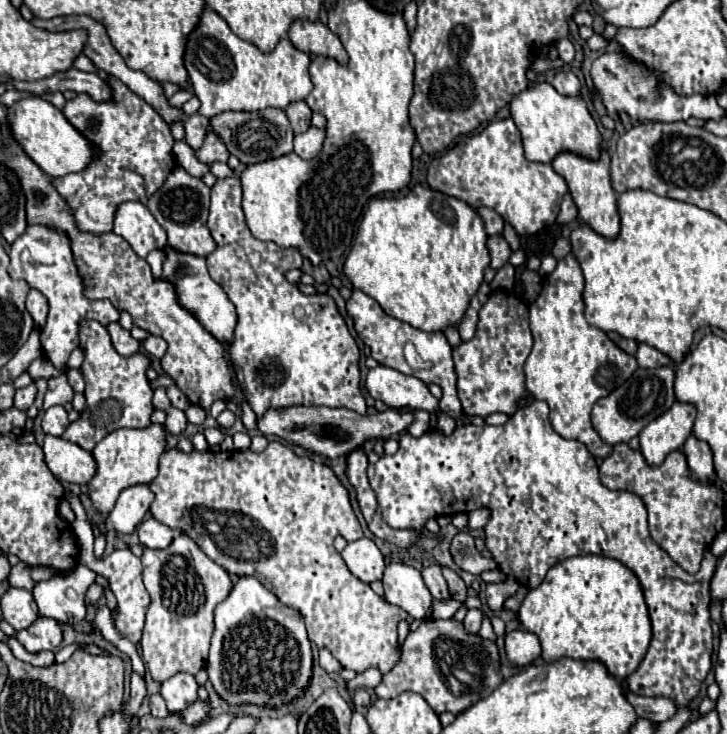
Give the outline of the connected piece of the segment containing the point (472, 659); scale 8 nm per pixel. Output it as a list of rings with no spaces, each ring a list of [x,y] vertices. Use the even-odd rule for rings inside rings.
[[[434,620],[422,622],[404,640],[404,652],[398,664],[382,676],[382,682],[374,688],[378,698],[394,698],[400,692],[412,690],[424,696],[436,714],[452,712],[462,714],[474,702],[490,696],[502,684],[498,648],[490,640],[482,640],[478,634],[466,634],[462,622]]]

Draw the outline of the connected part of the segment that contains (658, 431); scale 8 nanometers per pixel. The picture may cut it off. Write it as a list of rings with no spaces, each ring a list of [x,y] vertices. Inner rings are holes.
[[[676,402],[666,414],[658,416],[640,432],[640,452],[648,466],[660,466],[666,456],[680,450],[692,434],[696,410],[692,404]]]

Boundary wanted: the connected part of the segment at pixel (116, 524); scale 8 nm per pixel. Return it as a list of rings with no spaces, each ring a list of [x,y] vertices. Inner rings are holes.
[[[136,484],[120,492],[114,510],[110,512],[104,526],[100,526],[101,533],[95,539],[94,554],[97,558],[101,558],[104,553],[108,528],[114,528],[120,534],[130,534],[144,520],[152,500],[154,494],[146,484]]]

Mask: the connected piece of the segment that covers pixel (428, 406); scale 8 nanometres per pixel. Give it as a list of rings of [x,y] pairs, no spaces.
[[[388,366],[370,370],[366,376],[366,388],[374,400],[382,400],[390,408],[412,408],[413,411],[429,413],[438,409],[439,400],[430,394],[422,380]]]

